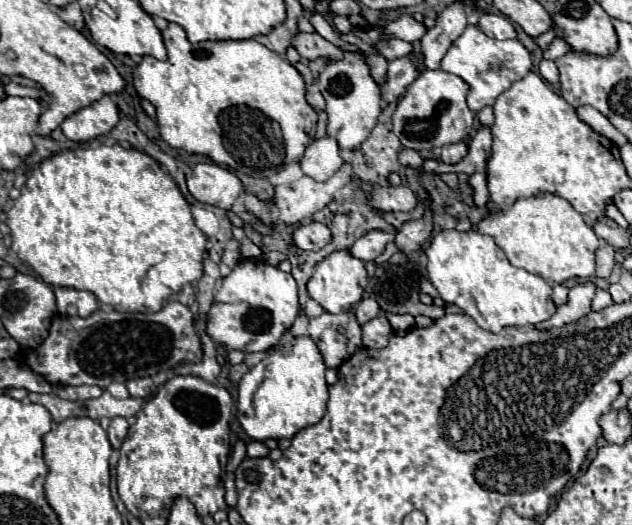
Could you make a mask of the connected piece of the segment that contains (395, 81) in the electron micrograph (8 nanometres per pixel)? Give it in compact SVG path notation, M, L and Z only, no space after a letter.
M407 56L389 62L387 84L381 88L383 100L395 102L423 70L425 70L423 60L415 60L415 58L407 58Z

